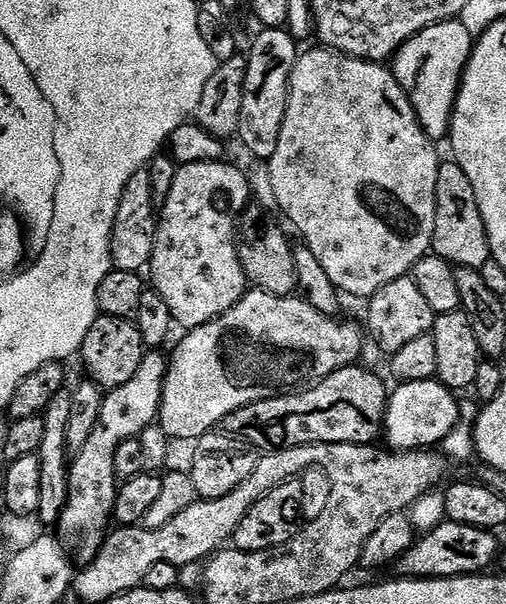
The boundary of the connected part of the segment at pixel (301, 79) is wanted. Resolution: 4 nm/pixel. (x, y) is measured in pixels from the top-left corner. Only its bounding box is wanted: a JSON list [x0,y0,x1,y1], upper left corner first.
[269,46,441,300]

